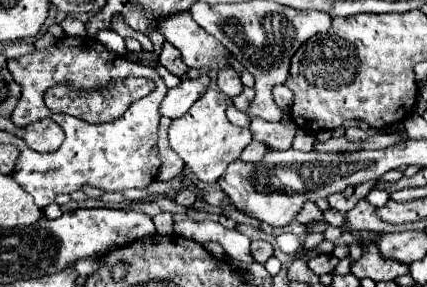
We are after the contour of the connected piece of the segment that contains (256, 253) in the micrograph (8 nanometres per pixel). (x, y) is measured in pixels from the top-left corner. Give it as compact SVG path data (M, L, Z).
M252 241L250 243L250 255L258 263L266 263L272 257L272 245L268 241Z

